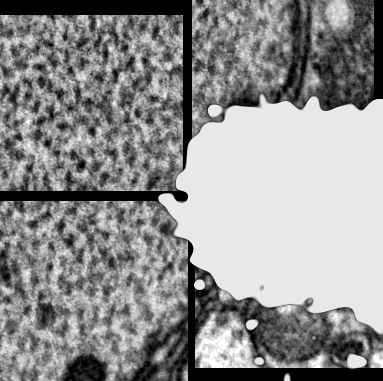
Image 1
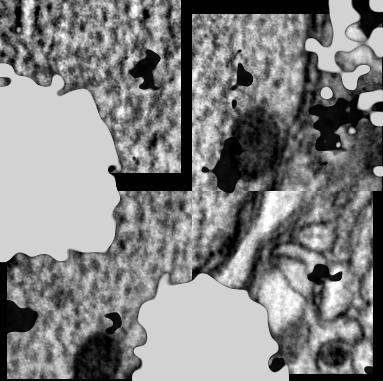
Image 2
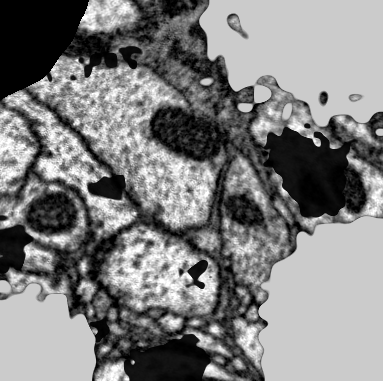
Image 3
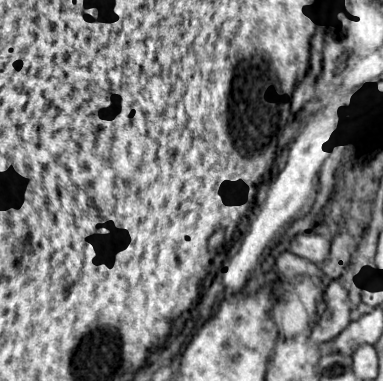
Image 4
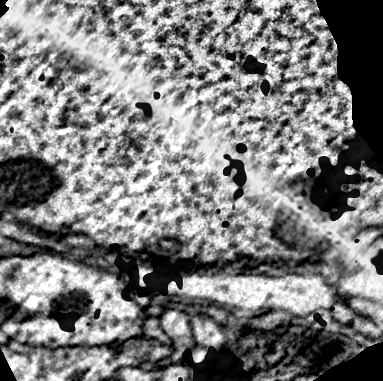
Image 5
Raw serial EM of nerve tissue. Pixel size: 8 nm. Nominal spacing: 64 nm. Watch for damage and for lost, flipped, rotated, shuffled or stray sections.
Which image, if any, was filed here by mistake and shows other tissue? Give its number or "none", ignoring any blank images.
3

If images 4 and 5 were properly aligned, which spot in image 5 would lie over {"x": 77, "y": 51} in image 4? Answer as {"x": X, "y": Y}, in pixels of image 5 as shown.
{"x": 263, "y": 17}

